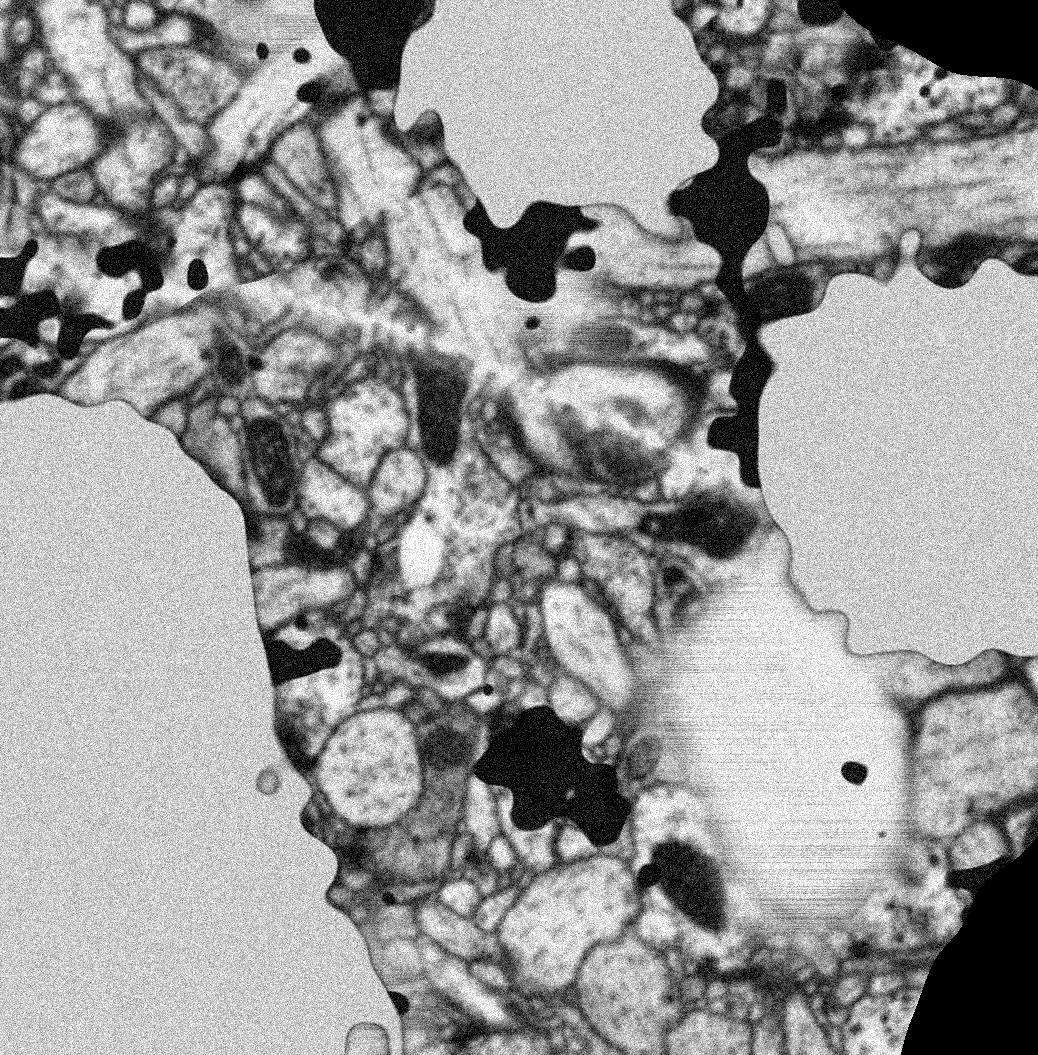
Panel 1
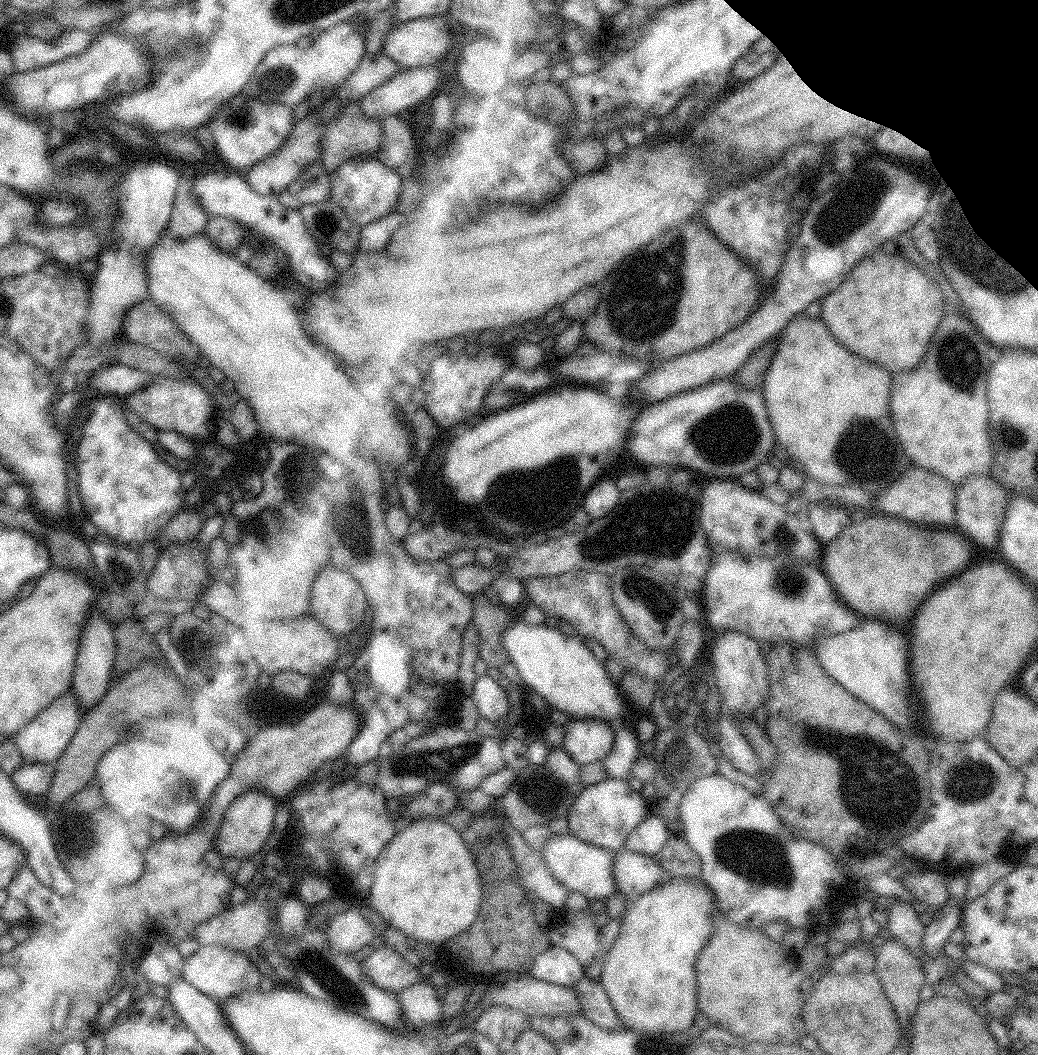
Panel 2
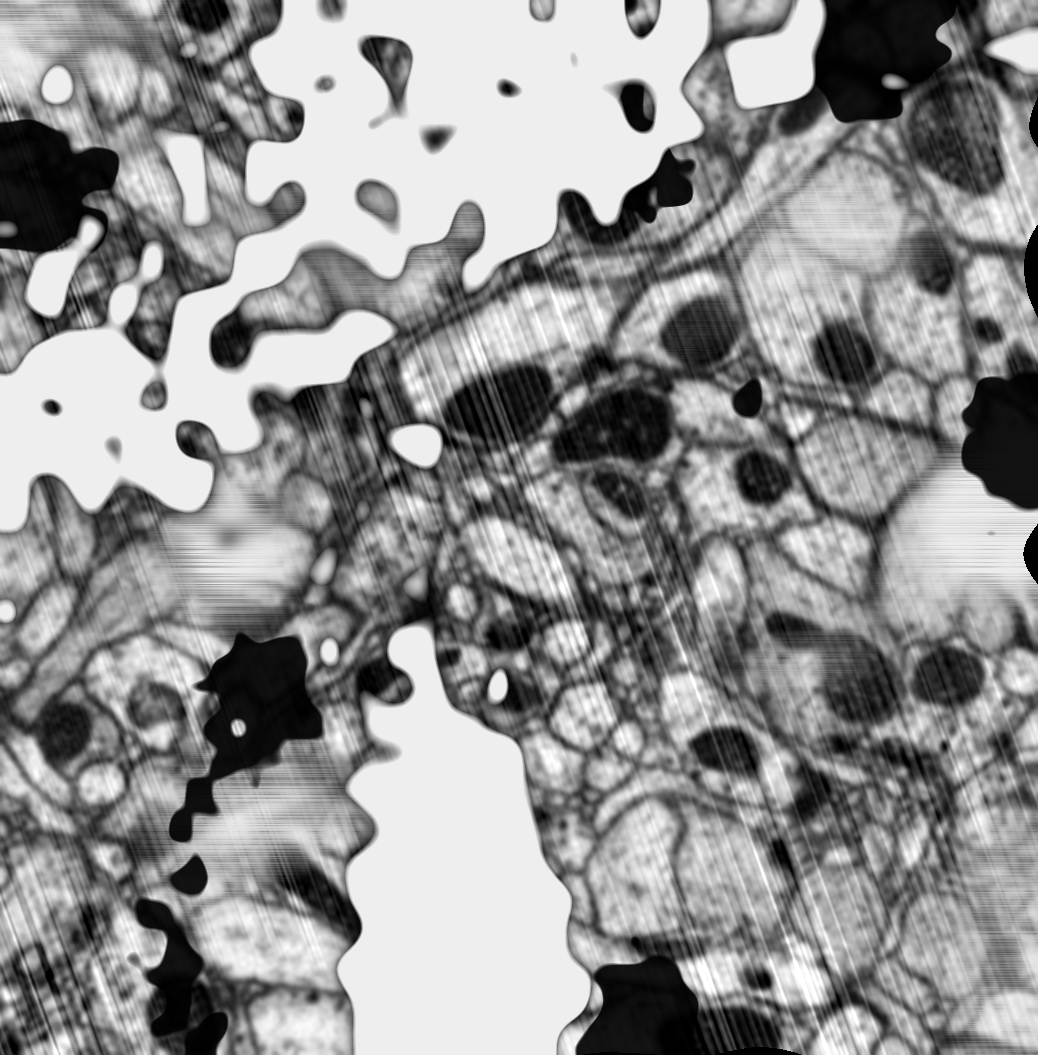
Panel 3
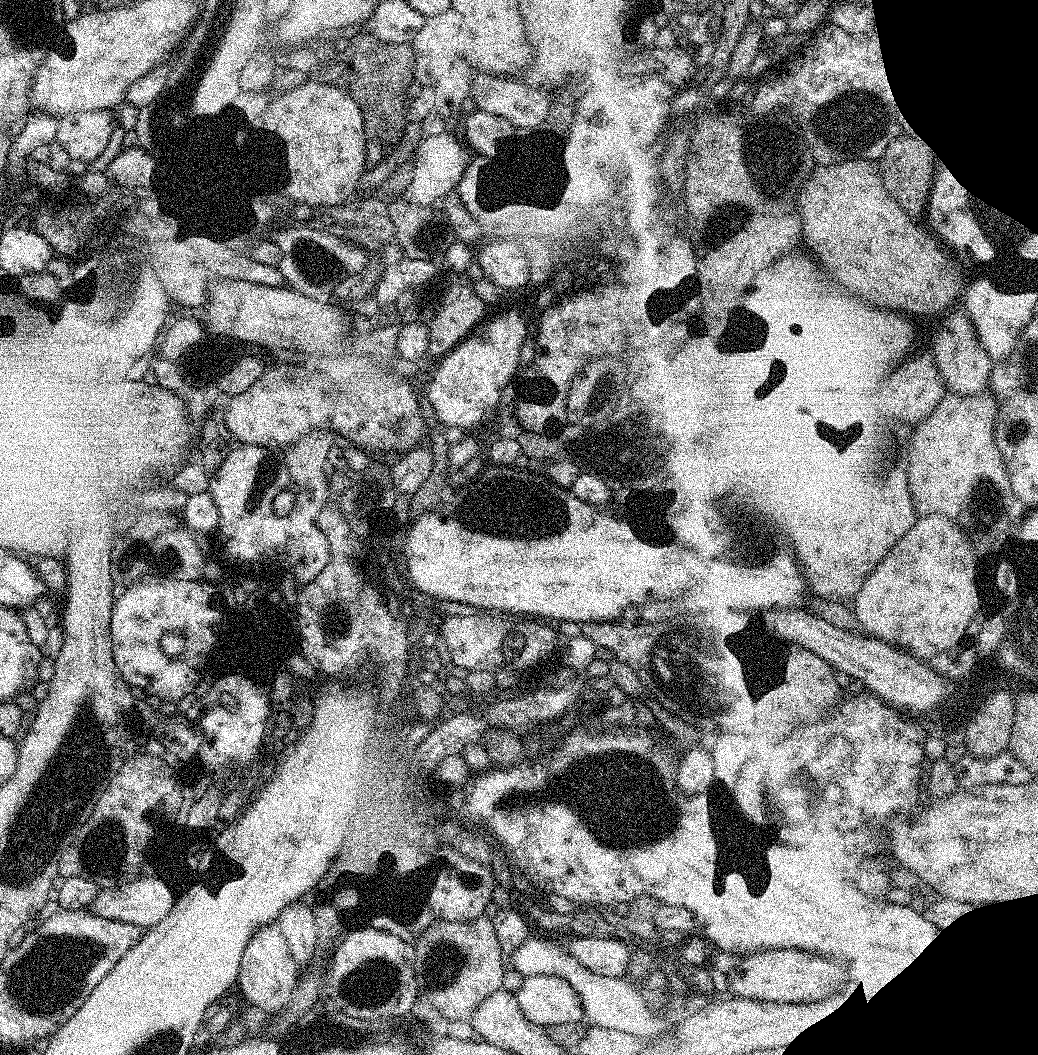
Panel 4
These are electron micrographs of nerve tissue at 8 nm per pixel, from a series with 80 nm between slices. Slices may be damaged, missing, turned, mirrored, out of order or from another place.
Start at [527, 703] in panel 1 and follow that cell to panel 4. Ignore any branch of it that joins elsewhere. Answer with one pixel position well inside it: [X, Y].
[467, 230]

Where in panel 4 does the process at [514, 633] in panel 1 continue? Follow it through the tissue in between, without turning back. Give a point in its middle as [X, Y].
[412, 340]

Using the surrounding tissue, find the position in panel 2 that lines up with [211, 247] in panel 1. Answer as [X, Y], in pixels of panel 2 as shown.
[117, 449]

